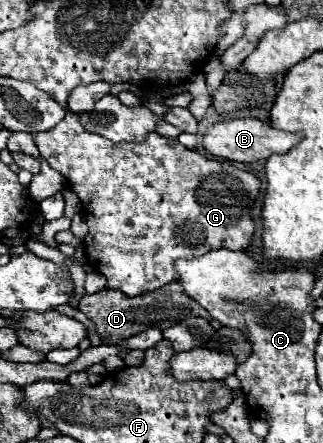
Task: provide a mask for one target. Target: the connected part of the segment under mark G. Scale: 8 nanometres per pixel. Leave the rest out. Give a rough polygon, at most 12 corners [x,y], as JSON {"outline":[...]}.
{"outline":[[74,112],[36,132],[80,198],[86,262],[138,296],[244,250],[260,180]]}

